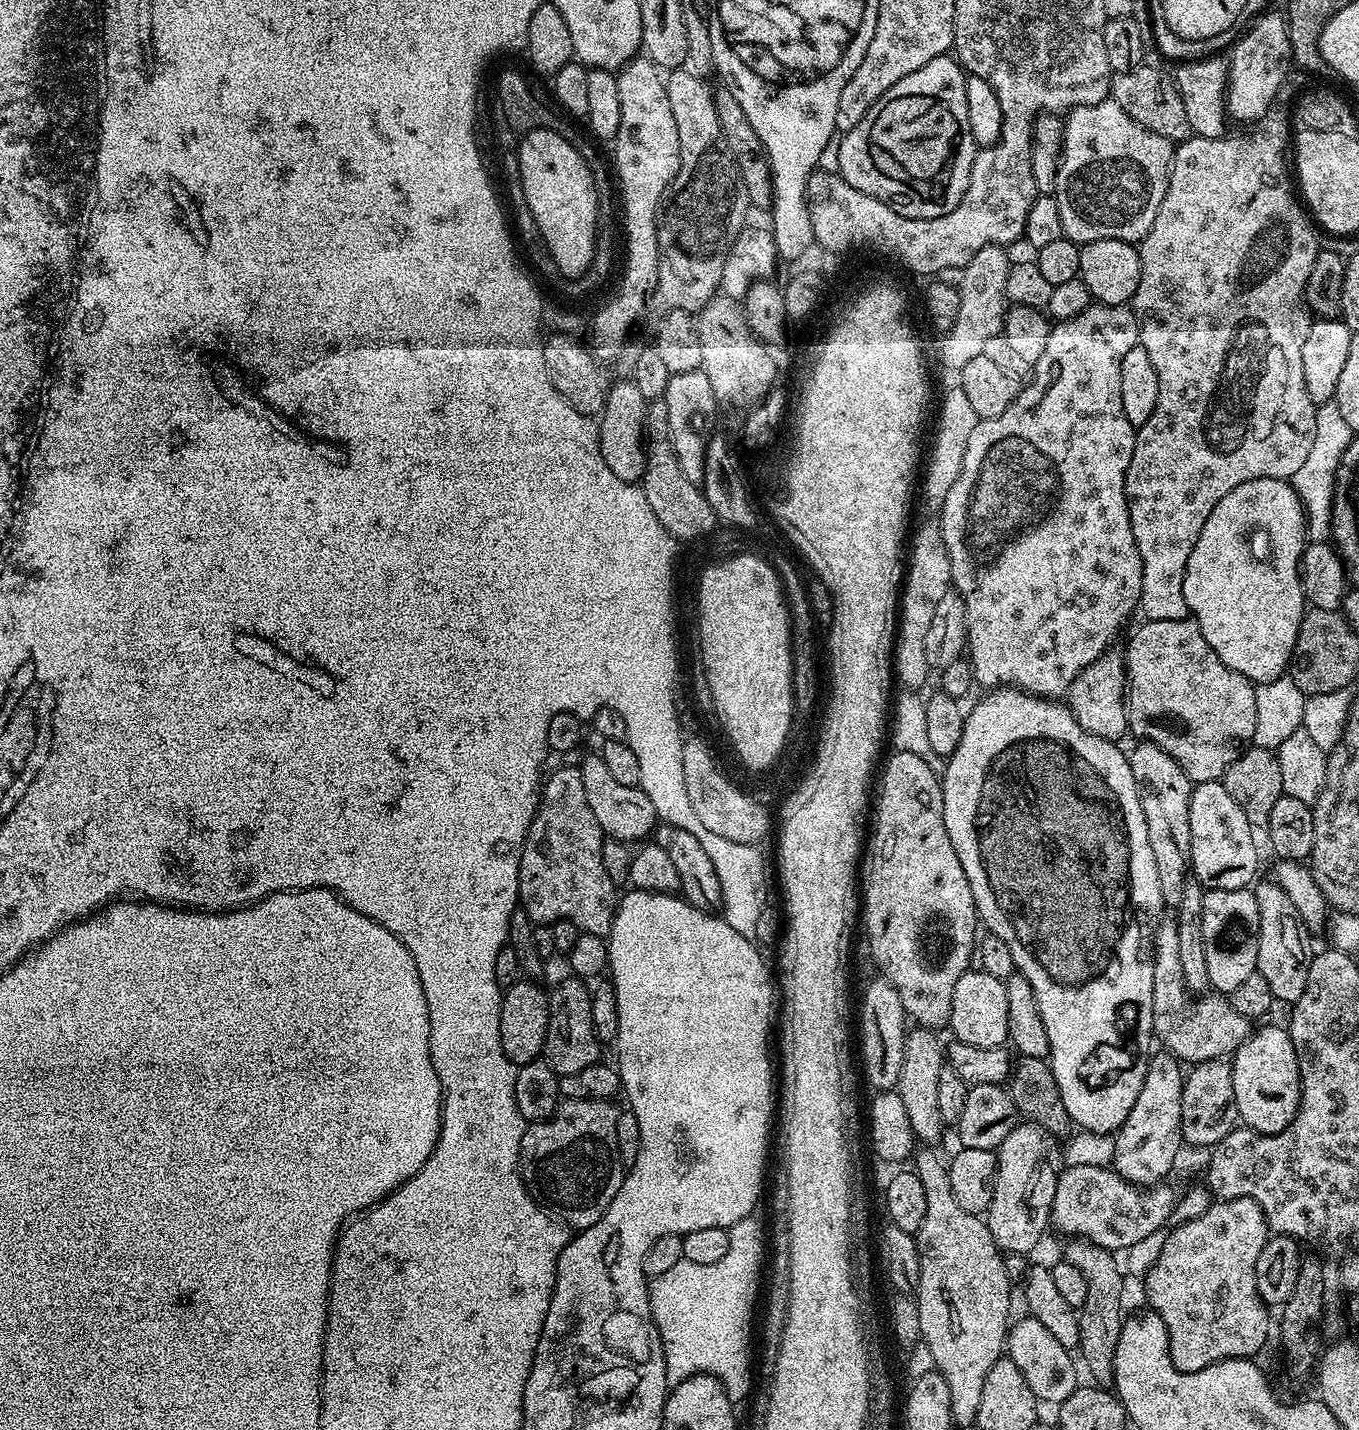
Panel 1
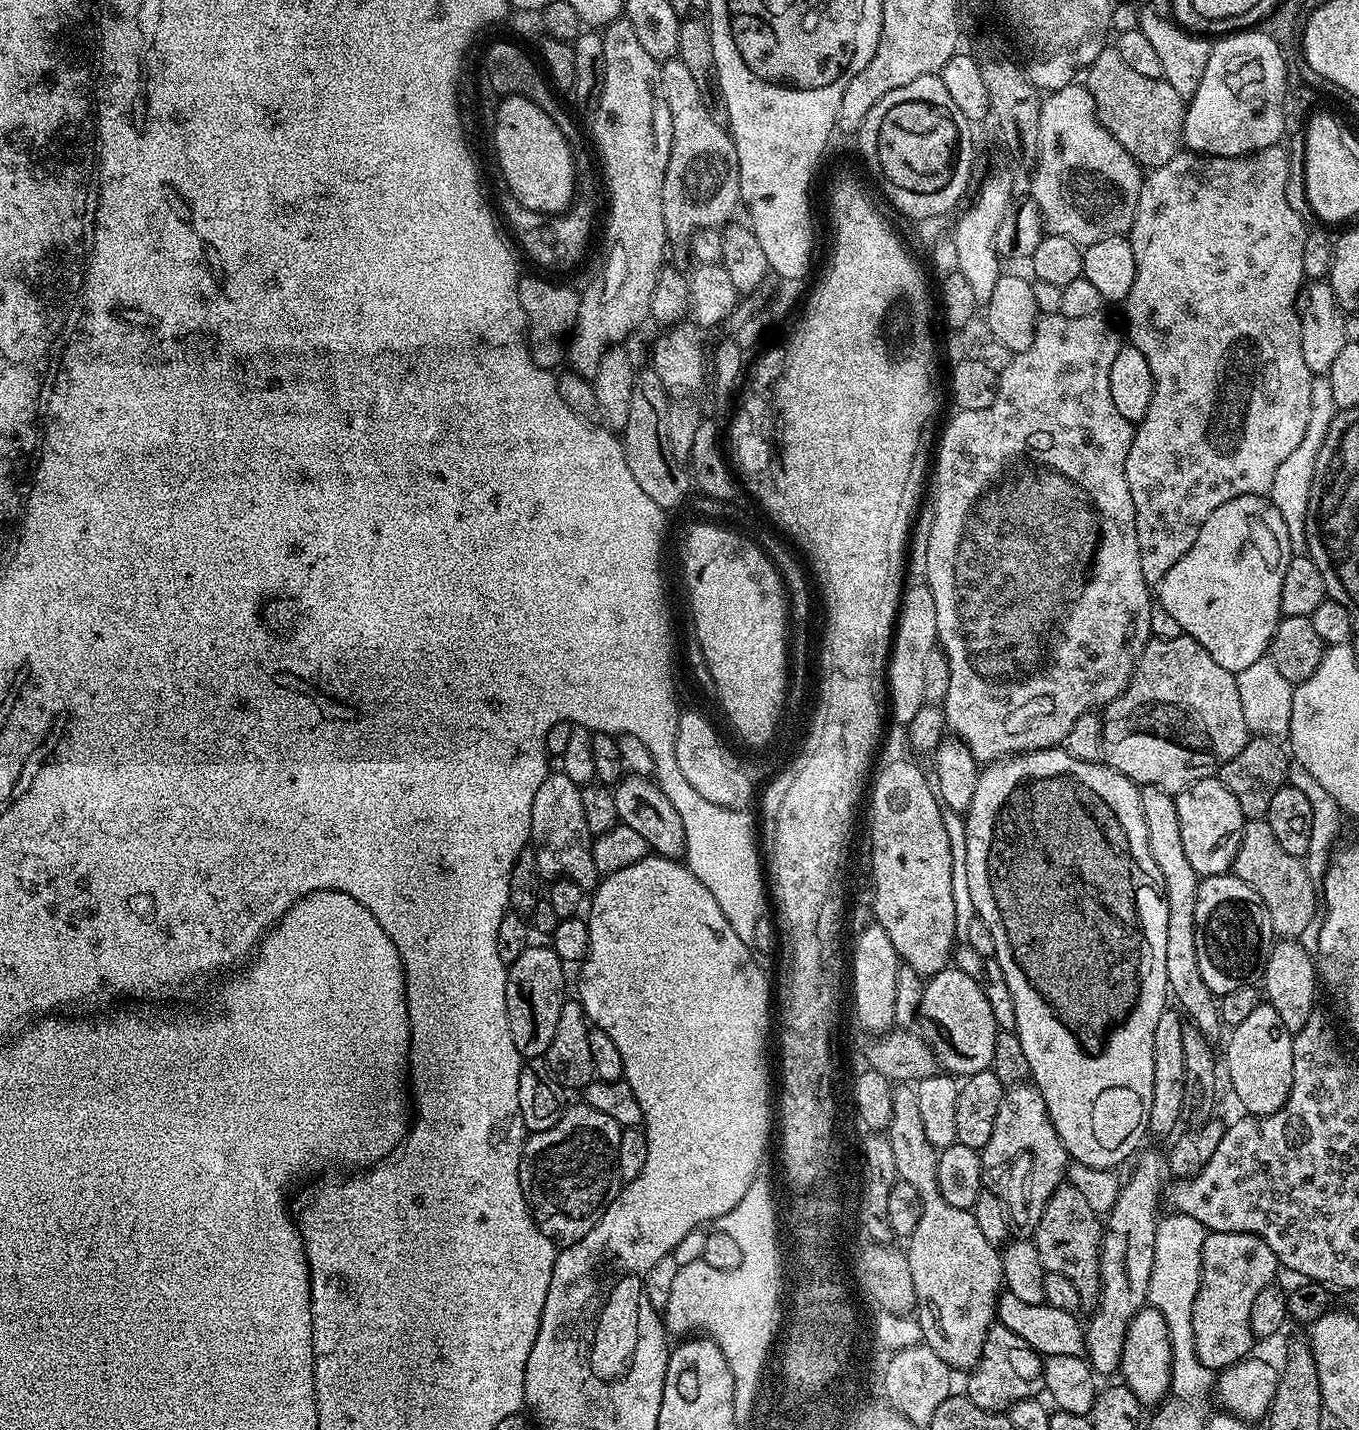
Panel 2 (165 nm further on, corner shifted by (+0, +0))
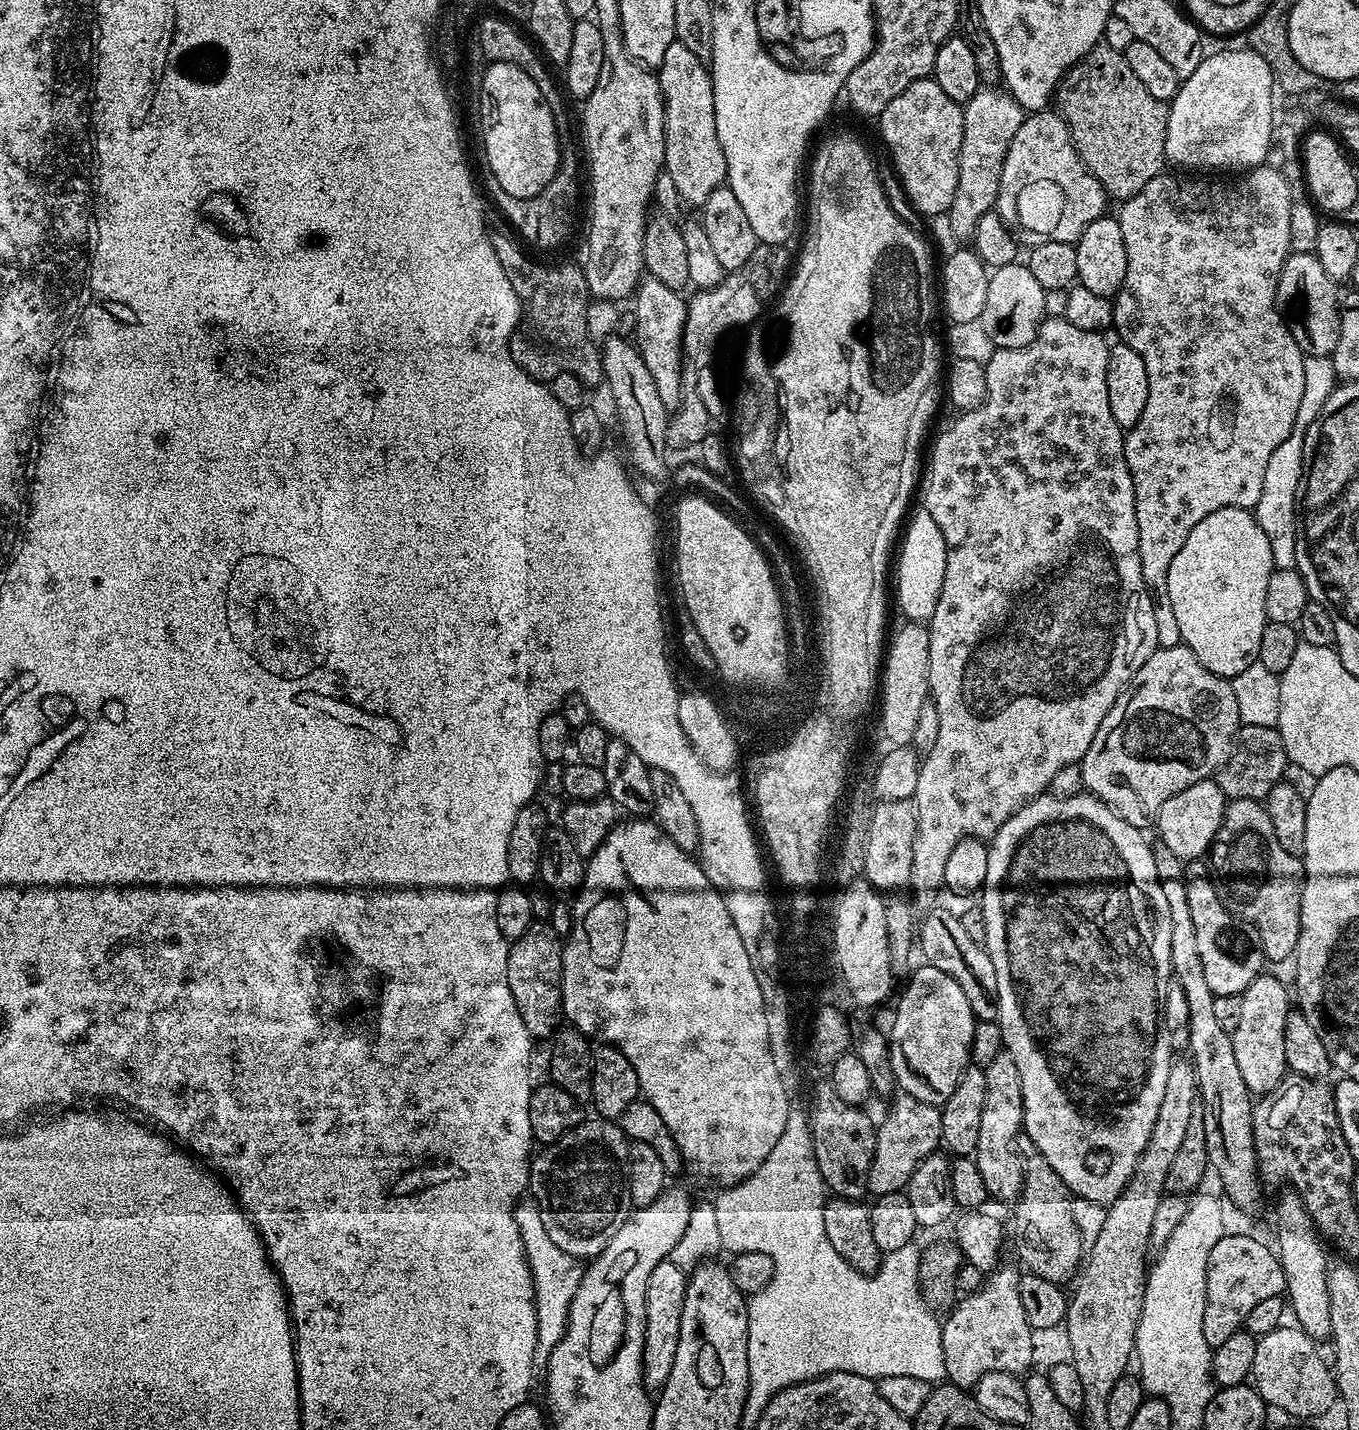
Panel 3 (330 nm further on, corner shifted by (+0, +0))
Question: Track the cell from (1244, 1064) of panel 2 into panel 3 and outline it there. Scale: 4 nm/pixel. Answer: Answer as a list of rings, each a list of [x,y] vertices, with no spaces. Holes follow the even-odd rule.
[[[1262,974],[1254,978],[1254,982],[1250,982],[1250,986],[1242,993],[1242,1022],[1238,1022],[1238,1030],[1231,1032],[1238,1070],[1253,1097],[1256,1098],[1275,1093],[1276,1089],[1284,1083],[1284,1077],[1288,1072],[1286,1018],[1290,1011],[1288,1005],[1290,988],[1289,985],[1287,988],[1278,977],[1268,975]]]

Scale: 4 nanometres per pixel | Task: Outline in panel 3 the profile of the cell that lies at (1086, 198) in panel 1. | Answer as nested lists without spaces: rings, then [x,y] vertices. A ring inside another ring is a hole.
[[[1059,111],[1025,115],[1018,134],[1014,134],[1010,142],[1010,150],[1006,150],[1000,175],[995,211],[1003,220],[1009,226],[1015,225],[1036,236],[1037,241],[1075,244],[1090,222],[1105,215],[1107,204],[1110,204],[1108,193],[1081,162],[1068,134],[1068,123]]]

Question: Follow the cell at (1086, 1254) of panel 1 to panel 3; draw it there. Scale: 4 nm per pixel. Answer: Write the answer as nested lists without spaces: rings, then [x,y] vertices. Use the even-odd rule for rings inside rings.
[[[1020,1135],[1016,1139],[1016,1148],[1024,1157],[1024,1188],[1014,1204],[1016,1220],[1024,1224],[1020,1232],[1019,1263],[1027,1271],[1050,1282],[1067,1285],[1067,1280],[1081,1271],[1082,1257],[1086,1252],[1086,1241],[1074,1222],[1072,1191],[1062,1178],[1058,1178],[1054,1166],[1050,1166],[1050,1162],[1046,1162],[1044,1155],[1032,1145],[1029,1136]]]

